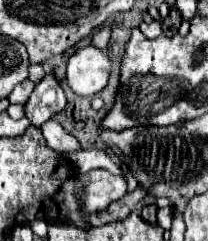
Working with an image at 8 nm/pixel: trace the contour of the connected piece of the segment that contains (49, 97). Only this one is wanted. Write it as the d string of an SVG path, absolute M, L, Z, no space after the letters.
M46 75L32 91L28 103L24 105L26 119L32 125L44 125L50 117L66 107L66 95L54 75Z

